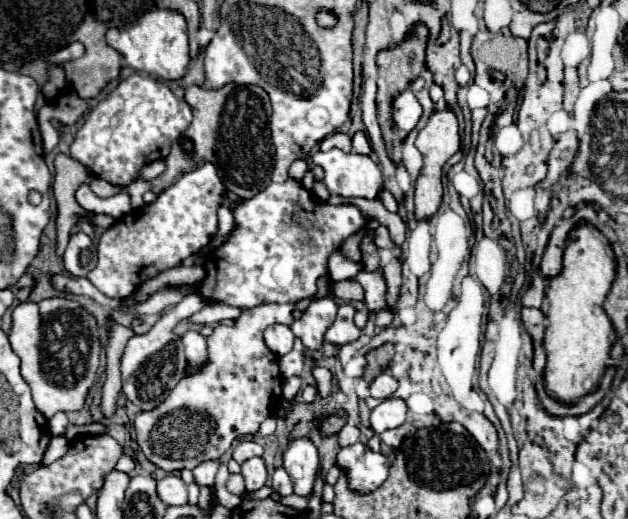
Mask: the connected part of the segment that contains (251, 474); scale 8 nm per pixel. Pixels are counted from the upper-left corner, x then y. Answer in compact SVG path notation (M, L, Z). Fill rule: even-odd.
M254 457L242 463L242 477L246 481L246 491L258 491L266 483L266 465L262 457Z

